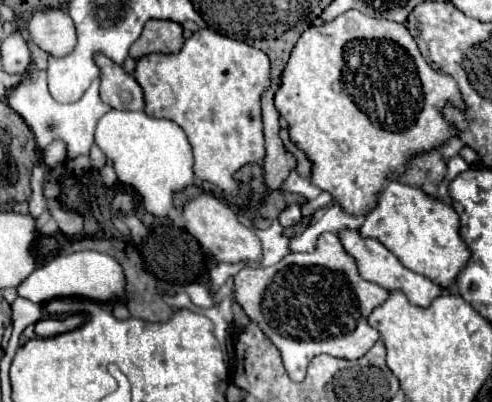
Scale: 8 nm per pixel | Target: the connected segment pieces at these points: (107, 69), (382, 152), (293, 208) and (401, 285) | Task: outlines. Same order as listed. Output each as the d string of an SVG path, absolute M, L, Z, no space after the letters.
M97 56L101 68L101 100L117 110L143 110L143 90L137 80L127 74L119 64L105 56Z
M349 10L349 12L341 14L339 18L327 22L327 24L321 24L321 26L309 26L301 34L301 38L297 40L297 44L295 44L295 48L291 52L291 58L289 58L283 74L281 74L281 86L275 92L275 108L279 110L279 114L289 124L287 130L289 130L291 142L311 162L311 184L317 186L323 192L329 192L333 196L333 202L337 206L341 206L347 214L353 214L353 216L367 216L377 206L379 192L381 192L383 184L387 182L387 178L389 176L401 176L405 172L405 168L407 168L407 164L409 164L411 158L427 154L427 152L431 152L431 150L447 144L453 136L457 136L457 128L451 122L447 122L445 116L443 116L443 108L447 104L453 104L455 108L459 108L459 110L465 112L465 104L461 100L461 92L457 88L457 82L449 74L437 72L437 70L433 70L425 62L425 58L421 56L421 52L417 48L415 38L409 34L409 30L403 24L399 24L399 22L369 18L363 12L359 12L359 10Z
M291 204L289 208L285 208L281 214L279 214L279 224L281 226L293 226L301 220L301 210L299 210L299 204Z
M343 230L339 238L341 238L341 244L343 244L343 250L357 260L357 266L359 266L361 276L365 280L375 282L375 284L379 284L379 286L383 286L387 290L399 290L399 292L403 292L407 296L407 300L411 304L419 306L419 308L427 308L437 296L443 294L443 290L437 284L433 284L429 278L425 278L425 276L421 276L421 274L405 268L381 242L371 240L371 238L361 238L359 232L353 232L353 230Z

